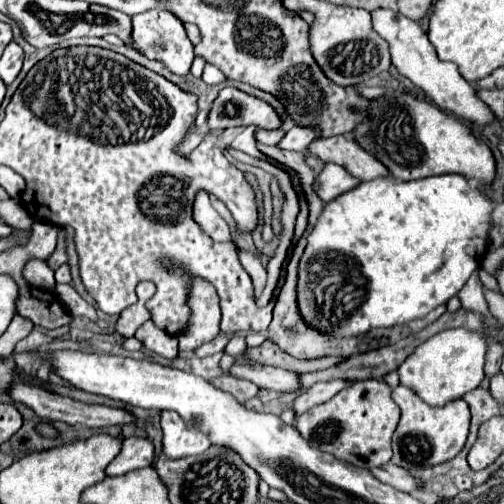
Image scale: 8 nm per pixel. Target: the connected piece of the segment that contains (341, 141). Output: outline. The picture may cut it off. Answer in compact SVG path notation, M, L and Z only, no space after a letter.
M348 134L314 140L310 144L310 152L322 158L324 162L344 166L350 174L354 174L362 182L374 180L378 176L388 176L388 170L372 154L362 150Z

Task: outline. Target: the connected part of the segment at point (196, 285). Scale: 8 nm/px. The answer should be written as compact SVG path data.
M196 280L192 282L190 292L192 324L178 338L182 352L192 352L202 344L212 342L220 332L220 299L214 286L204 280Z

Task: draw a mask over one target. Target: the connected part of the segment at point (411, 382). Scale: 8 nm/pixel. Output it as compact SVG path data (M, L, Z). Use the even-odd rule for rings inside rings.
M454 328L438 332L436 336L422 342L398 368L400 384L414 390L428 406L444 406L444 402L452 402L472 392L484 380L484 356L486 356L488 336Z

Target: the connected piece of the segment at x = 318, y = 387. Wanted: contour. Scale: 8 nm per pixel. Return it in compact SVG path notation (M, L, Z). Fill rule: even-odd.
M330 380L330 382L318 382L310 388L306 388L296 400L294 400L294 412L296 416L308 412L312 406L328 402L330 398L334 398L344 386L348 386L348 382L344 380Z

